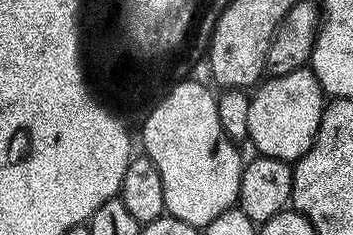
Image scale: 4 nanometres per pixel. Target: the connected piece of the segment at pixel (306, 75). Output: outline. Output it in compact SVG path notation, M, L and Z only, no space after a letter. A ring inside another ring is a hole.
M310 69L268 78L251 95L247 139L256 147L254 150L258 154L288 161L300 159L317 137L317 129L321 125L324 106L323 87Z

